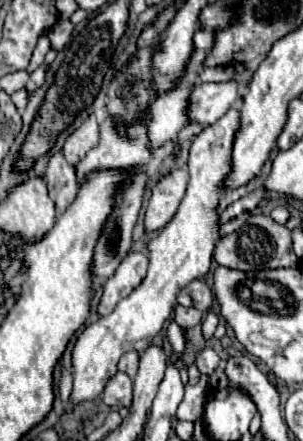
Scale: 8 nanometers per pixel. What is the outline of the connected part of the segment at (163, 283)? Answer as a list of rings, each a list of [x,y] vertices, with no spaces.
[[[229,110],[215,124],[207,126],[191,144],[189,150],[189,186],[175,218],[149,242],[149,270],[143,282],[123,298],[109,316],[87,326],[75,342],[73,350],[73,402],[93,400],[107,386],[107,378],[117,374],[119,358],[129,350],[145,350],[161,332],[165,320],[177,304],[177,294],[193,280],[203,278],[211,268],[215,242],[221,238],[221,214],[217,210],[225,190],[225,180],[231,174],[231,146],[239,132],[239,110]]]

